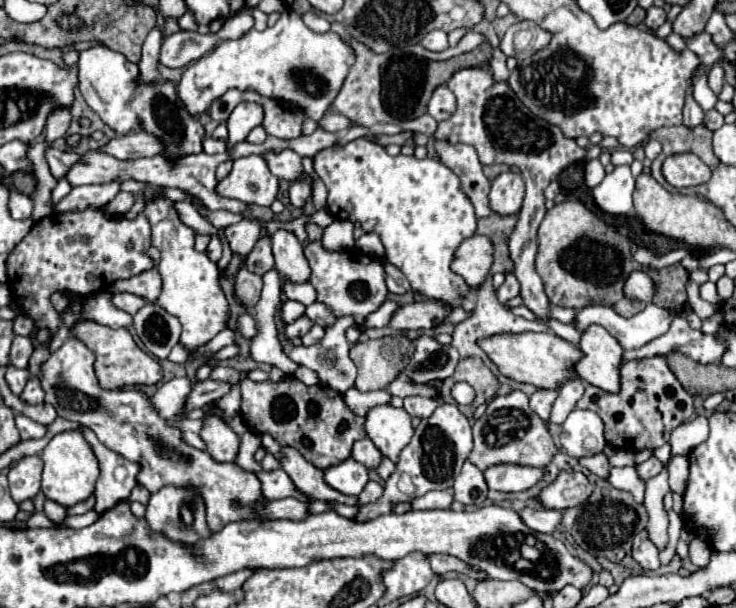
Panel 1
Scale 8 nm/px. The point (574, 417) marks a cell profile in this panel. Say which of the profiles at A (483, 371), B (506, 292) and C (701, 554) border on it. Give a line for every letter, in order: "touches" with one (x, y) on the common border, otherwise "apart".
A: apart
B: apart
C: apart

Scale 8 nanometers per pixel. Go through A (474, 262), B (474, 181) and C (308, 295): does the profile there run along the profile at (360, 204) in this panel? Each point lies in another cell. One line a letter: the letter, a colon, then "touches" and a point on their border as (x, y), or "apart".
A: touches (455, 256)
B: touches (456, 176)
C: apart

